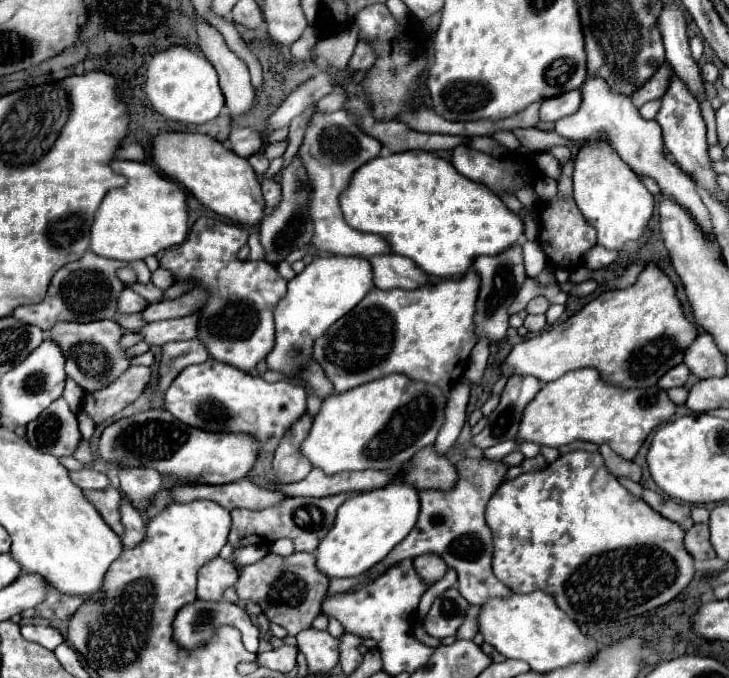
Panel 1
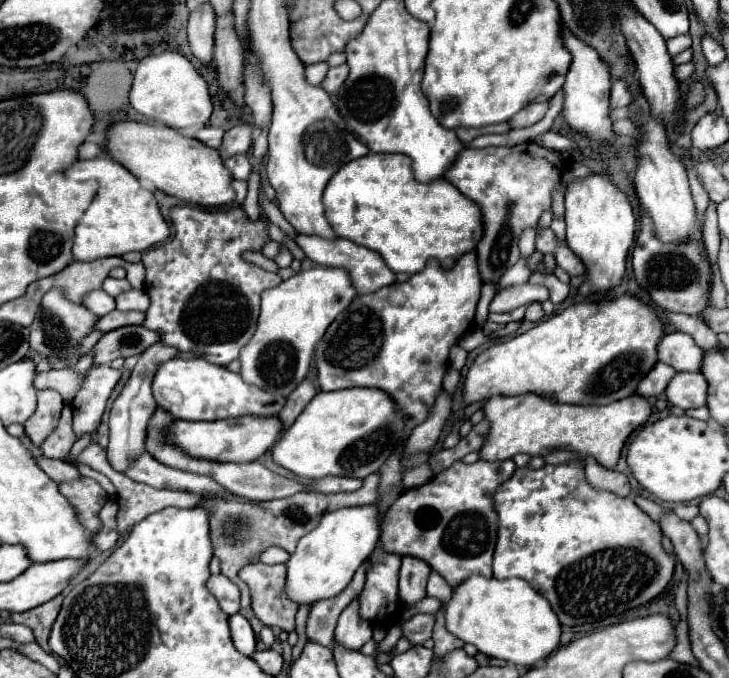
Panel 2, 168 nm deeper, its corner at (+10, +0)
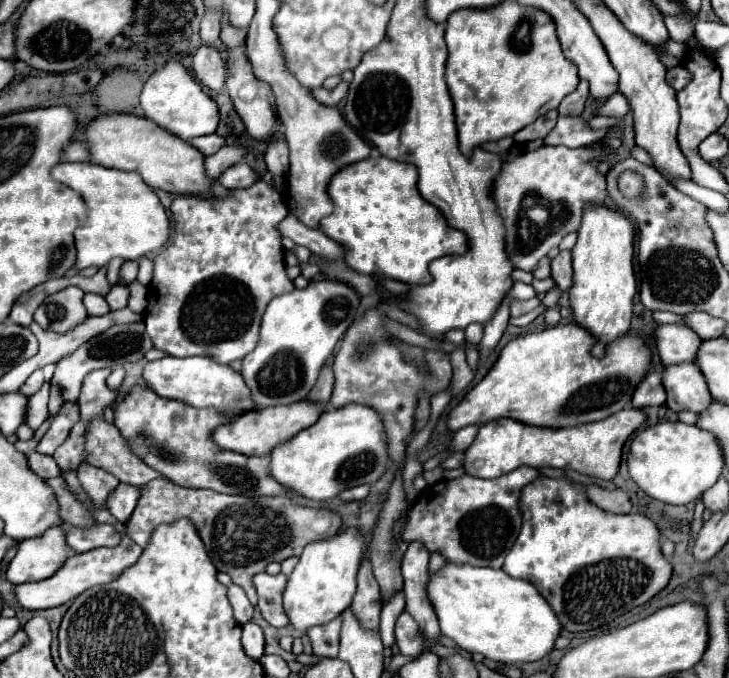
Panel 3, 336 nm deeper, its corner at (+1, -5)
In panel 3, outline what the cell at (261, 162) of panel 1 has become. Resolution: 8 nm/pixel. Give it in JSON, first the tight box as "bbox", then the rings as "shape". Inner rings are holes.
{"bbox":[219,163,259,189],"shape":[[[237,163],[219,177],[219,183],[225,185],[227,189],[245,189],[251,187],[257,179],[259,179],[257,173],[247,163]]]}

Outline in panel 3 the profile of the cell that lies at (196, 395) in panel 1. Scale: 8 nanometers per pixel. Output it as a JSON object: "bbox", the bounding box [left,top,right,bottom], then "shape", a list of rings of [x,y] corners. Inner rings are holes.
{"bbox":[143,357,257,415],"shape":[[[165,357],[159,361],[151,361],[143,369],[143,379],[149,383],[149,387],[165,399],[183,401],[191,407],[203,409],[213,407],[221,415],[241,415],[247,411],[255,411],[257,405],[251,399],[251,391],[243,379],[241,373],[233,371],[229,365],[217,365],[209,357]]]}

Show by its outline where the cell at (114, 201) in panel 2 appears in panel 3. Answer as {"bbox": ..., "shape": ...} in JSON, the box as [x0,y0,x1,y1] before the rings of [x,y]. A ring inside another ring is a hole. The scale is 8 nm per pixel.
{"bbox":[53,163,169,269],"shape":[[[59,163],[53,173],[57,181],[79,191],[89,205],[87,221],[75,231],[77,269],[103,267],[113,257],[139,259],[161,249],[169,239],[169,219],[159,197],[137,173],[109,169],[97,163]]]}

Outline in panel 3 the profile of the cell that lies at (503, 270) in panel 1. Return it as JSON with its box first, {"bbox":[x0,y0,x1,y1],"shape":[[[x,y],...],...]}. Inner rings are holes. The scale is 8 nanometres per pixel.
{"bbox":[491,145,605,271],"shape":[[[543,145],[521,155],[501,155],[501,173],[493,181],[491,197],[503,219],[505,253],[515,269],[533,271],[537,261],[545,257],[551,247],[557,247],[567,233],[579,229],[587,203],[599,205],[605,201],[605,177],[597,171],[597,163],[603,157],[603,145],[593,149]]]}

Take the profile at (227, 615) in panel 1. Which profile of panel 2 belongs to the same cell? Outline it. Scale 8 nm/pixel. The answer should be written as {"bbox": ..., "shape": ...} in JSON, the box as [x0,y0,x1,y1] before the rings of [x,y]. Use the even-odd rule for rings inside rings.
{"bbox":[230,614,256,656],"shape":[[[242,614],[230,616],[230,630],[232,630],[232,642],[236,650],[246,656],[252,656],[256,650],[256,638],[248,620]]]}

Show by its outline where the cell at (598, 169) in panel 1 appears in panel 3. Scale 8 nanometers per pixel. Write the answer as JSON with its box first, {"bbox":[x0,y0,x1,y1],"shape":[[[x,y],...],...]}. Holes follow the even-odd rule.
{"bbox":[569,203,637,355],"shape":[[[593,203],[583,209],[579,237],[571,249],[575,279],[569,289],[569,301],[575,323],[599,339],[591,351],[593,355],[603,355],[609,341],[629,331],[633,297],[637,293],[637,281],[633,275],[633,239],[635,225],[627,215]]]}

